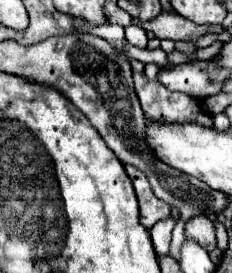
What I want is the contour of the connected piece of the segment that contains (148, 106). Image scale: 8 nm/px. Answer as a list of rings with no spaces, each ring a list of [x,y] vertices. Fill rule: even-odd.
[[[130,60],[136,94],[140,98],[142,110],[150,120],[158,122],[196,122],[202,126],[212,126],[212,116],[200,108],[200,102],[184,92],[166,90],[158,80],[148,80],[144,74],[144,64]]]

